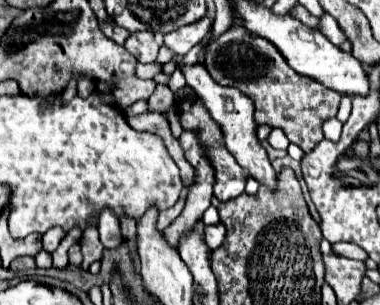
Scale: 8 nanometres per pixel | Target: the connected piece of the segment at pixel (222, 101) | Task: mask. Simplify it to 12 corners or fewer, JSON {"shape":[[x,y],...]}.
{"shape":[[202,64],[184,66],[236,162],[276,188],[260,144],[252,98],[212,80]]}

